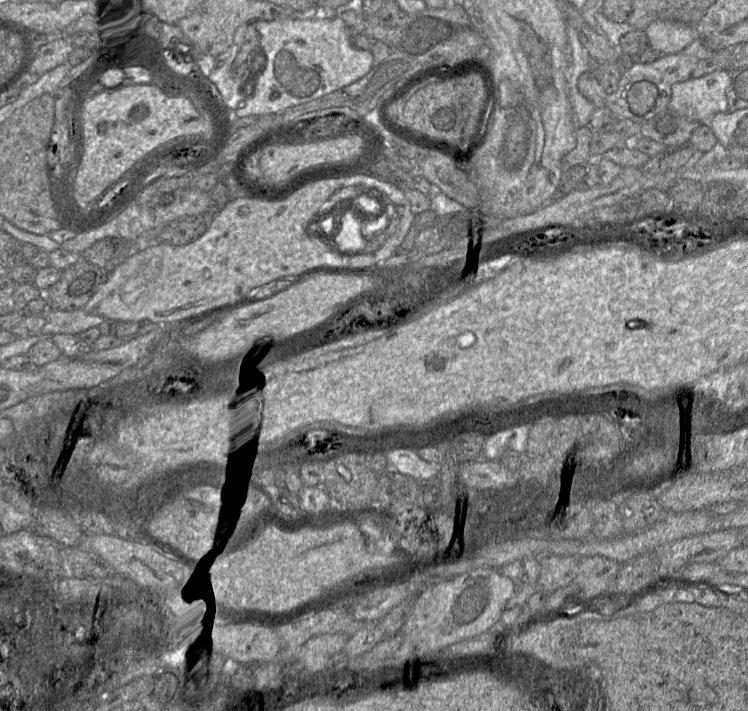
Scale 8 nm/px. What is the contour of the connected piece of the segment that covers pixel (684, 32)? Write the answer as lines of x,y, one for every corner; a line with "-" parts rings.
656,20
645,29
648,45
661,55
681,53
697,36
696,27

